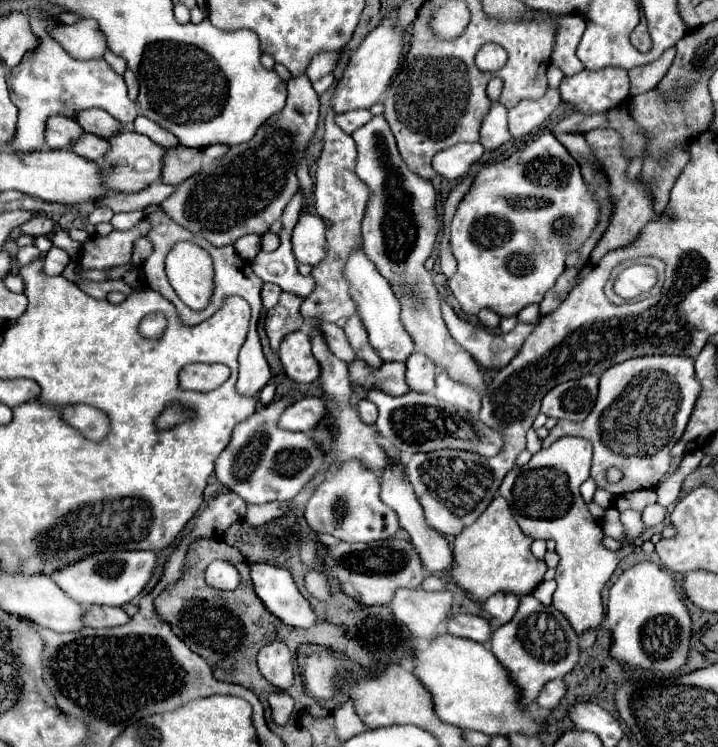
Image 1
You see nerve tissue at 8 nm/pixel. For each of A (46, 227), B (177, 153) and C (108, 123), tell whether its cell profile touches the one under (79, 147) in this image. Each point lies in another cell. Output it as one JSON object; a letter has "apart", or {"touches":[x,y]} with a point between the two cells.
{"A":"apart","B":"apart","C":{"touches":[95,134]}}

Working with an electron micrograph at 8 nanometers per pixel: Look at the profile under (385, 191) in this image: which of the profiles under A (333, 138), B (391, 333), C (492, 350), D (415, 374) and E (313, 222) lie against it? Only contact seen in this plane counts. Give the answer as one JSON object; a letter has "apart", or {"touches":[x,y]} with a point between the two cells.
{"A":{"touches":[363,183]},"B":{"touches":[393,293]},"C":{"touches":[455,339]},"D":{"touches":[428,358]},"E":"apart"}

